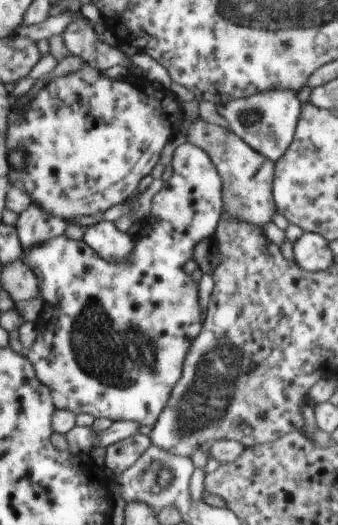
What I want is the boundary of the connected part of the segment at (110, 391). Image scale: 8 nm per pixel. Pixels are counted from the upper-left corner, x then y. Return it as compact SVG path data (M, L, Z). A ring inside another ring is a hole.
M189 142L180 145L174 151L174 158L171 164L174 167L172 177L154 195L152 200L147 200L147 214L145 218L139 221L139 238L131 238L135 248L128 260L122 262L105 261L84 241L73 241L64 234L49 240L47 243L38 245L38 247L23 251L22 261L30 266L36 277L38 277L39 291L44 301L44 308L40 313L36 326L37 337L26 357L32 363L39 381L51 390L51 394L54 396L55 410L69 410L76 416L87 413L94 416L95 419L110 418L112 420L134 421L140 426L153 427L166 405L168 405L172 389L174 389L182 376L187 352L191 348L194 339L200 334L202 325L204 325L204 309L200 309L200 285L196 284L196 281L188 273L184 273L183 267L184 264L193 259L196 245L202 242L202 239L214 236L224 212L221 178L218 176L210 157L201 148Z

